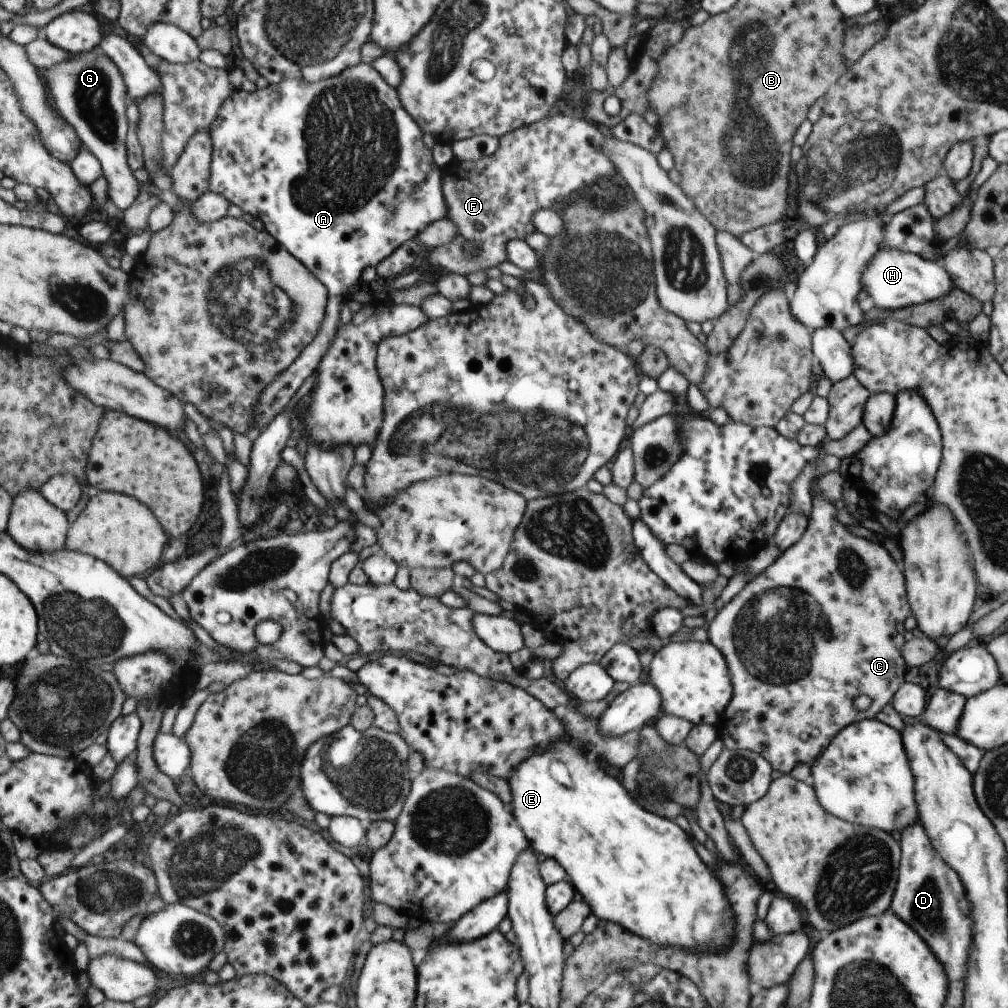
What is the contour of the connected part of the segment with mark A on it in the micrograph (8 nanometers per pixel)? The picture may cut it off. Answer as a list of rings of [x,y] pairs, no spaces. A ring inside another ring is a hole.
[[[365,63],[350,66],[336,77],[320,81],[311,82],[300,78],[288,78],[278,83],[270,83],[263,90],[257,89],[254,92],[246,92],[239,89],[221,106],[219,116],[217,116],[217,120],[213,122],[209,131],[212,135],[214,153],[212,156],[212,178],[208,190],[215,192],[215,194],[223,194],[223,198],[227,198],[231,204],[243,208],[245,214],[249,214],[253,219],[259,219],[265,229],[276,238],[277,243],[291,254],[296,255],[329,290],[327,314],[317,338],[283,374],[280,374],[271,385],[265,388],[259,402],[257,402],[253,426],[260,432],[265,430],[283,412],[285,406],[299,392],[299,388],[305,384],[305,380],[318,370],[327,350],[333,347],[341,325],[341,310],[345,306],[345,300],[348,299],[349,288],[359,283],[361,271],[364,268],[374,268],[375,265],[379,265],[384,258],[391,256],[393,252],[399,249],[405,241],[417,237],[427,225],[447,217],[448,204],[445,202],[444,192],[441,192],[441,188],[439,188],[439,168],[431,160],[431,152],[429,152],[429,147],[425,146],[421,126],[404,109],[396,89],[387,86],[379,73],[371,65]]]

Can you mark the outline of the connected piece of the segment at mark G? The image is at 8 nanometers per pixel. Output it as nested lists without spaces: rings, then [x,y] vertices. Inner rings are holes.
[[[100,49],[91,50],[91,52],[84,52],[77,55],[77,58],[71,58],[71,60],[65,60],[65,62],[61,62],[61,64],[56,64],[53,68],[46,68],[43,70],[43,78],[45,78],[45,82],[47,82],[47,86],[49,86],[49,90],[51,90],[51,96],[55,98],[55,106],[57,106],[57,110],[63,114],[63,117],[66,118],[66,121],[74,127],[77,131],[77,134],[80,136],[82,140],[82,144],[85,144],[95,156],[99,159],[103,167],[104,178],[108,182],[107,189],[107,197],[113,202],[113,204],[119,210],[120,215],[122,215],[126,210],[129,210],[140,193],[141,183],[137,181],[137,178],[133,176],[133,171],[129,168],[129,164],[127,164],[127,132],[129,132],[129,122],[127,122],[127,106],[130,103],[127,98],[129,98],[129,90],[127,90],[127,84],[125,84],[125,78],[123,78],[123,74],[121,74],[121,70],[119,70],[119,66],[109,58],[104,52]]]

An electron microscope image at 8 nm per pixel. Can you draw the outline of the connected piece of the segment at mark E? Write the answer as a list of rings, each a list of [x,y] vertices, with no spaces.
[[[561,740],[545,750],[535,750],[533,756],[527,756],[512,777],[507,778],[511,794],[509,809],[528,840],[528,848],[539,857],[556,860],[563,867],[576,896],[589,904],[589,910],[598,919],[620,923],[632,935],[661,946],[677,944],[681,948],[707,952],[729,944],[731,932],[736,933],[736,919],[729,908],[724,886],[709,874],[693,846],[689,850],[685,832],[672,820],[653,816],[637,806],[621,783],[613,780],[612,775],[589,756],[567,740]]]

